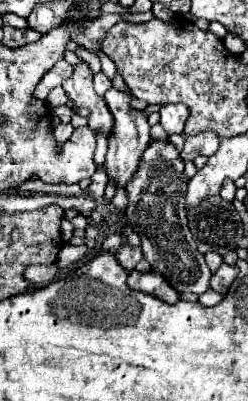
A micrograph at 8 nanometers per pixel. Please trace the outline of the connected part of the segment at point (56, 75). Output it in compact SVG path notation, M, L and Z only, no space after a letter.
M59 61L57 65L53 65L53 69L49 73L45 73L45 77L39 81L37 89L35 89L35 97L37 99L47 99L49 91L59 87L65 79L69 79L73 75L73 65L69 65L67 61Z

